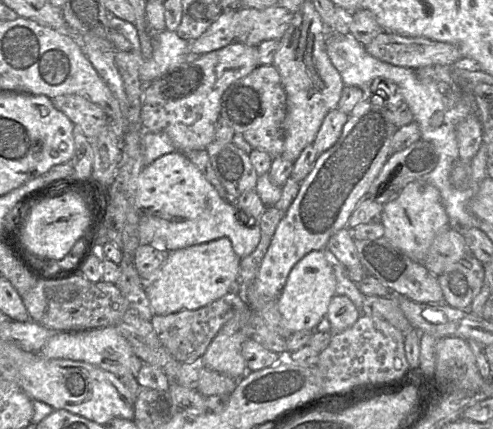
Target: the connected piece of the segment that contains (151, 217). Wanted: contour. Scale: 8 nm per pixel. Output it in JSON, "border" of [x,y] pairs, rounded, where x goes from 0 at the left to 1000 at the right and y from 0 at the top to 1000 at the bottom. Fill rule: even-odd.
{"border":[[[355,352],[296,385],[276,417],[274,483],[282,501],[284,571],[351,585],[460,552],[485,601],[521,576],[529,536],[523,520],[503,529],[479,508],[477,473],[452,466],[436,438],[371,354]]]}

